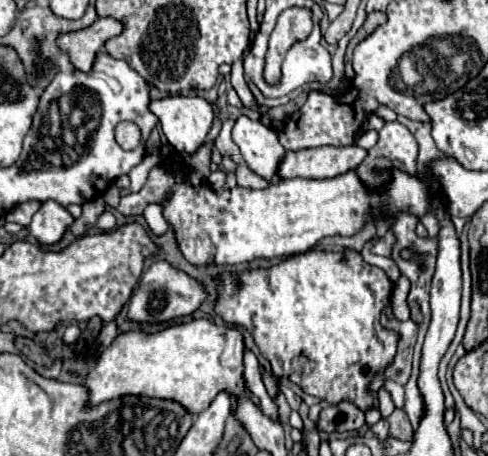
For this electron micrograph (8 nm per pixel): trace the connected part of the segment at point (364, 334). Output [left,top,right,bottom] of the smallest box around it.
[215,249,399,411]

